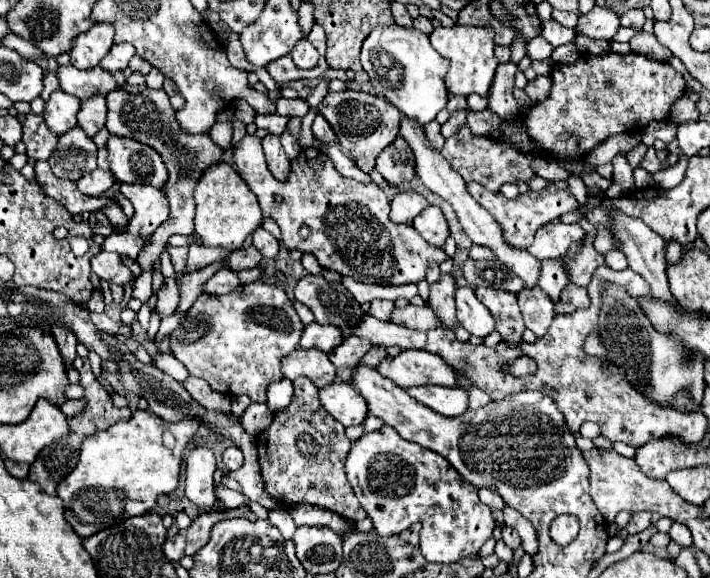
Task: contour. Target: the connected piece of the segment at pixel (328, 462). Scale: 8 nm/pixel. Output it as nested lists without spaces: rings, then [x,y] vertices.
[[[301,376],[293,384],[295,384],[295,394],[293,394],[289,408],[285,408],[283,412],[277,412],[271,426],[257,436],[259,464],[261,464],[261,474],[263,474],[267,492],[273,498],[277,498],[281,504],[305,502],[305,504],[313,504],[313,506],[337,512],[339,516],[343,516],[349,522],[363,520],[367,516],[367,512],[361,508],[361,504],[345,476],[345,470],[343,470],[343,462],[351,448],[351,442],[345,436],[345,426],[337,424],[337,420],[333,420],[333,416],[325,416],[325,408],[321,408],[321,402],[319,402],[319,388],[309,378]]]

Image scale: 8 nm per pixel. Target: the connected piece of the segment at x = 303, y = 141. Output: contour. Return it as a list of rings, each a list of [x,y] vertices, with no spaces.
[[[311,108],[311,110],[309,110],[309,114],[306,114],[302,118],[301,132],[298,140],[298,143],[302,148],[313,147],[314,135],[312,133],[311,126],[315,116],[317,116],[317,110],[313,110],[313,108]]]

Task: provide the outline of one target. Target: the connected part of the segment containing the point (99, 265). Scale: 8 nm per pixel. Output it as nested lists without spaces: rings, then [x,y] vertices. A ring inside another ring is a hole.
[[[99,252],[93,260],[91,260],[93,272],[105,280],[107,284],[119,284],[125,286],[127,282],[133,280],[131,270],[123,264],[121,256],[117,256],[115,252]]]

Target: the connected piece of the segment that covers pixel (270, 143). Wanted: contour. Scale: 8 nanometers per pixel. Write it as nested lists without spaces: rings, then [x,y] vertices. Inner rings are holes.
[[[269,134],[267,138],[263,138],[263,148],[265,148],[265,156],[267,156],[267,166],[271,170],[271,174],[279,180],[285,182],[289,176],[289,160],[281,148],[279,136]]]

